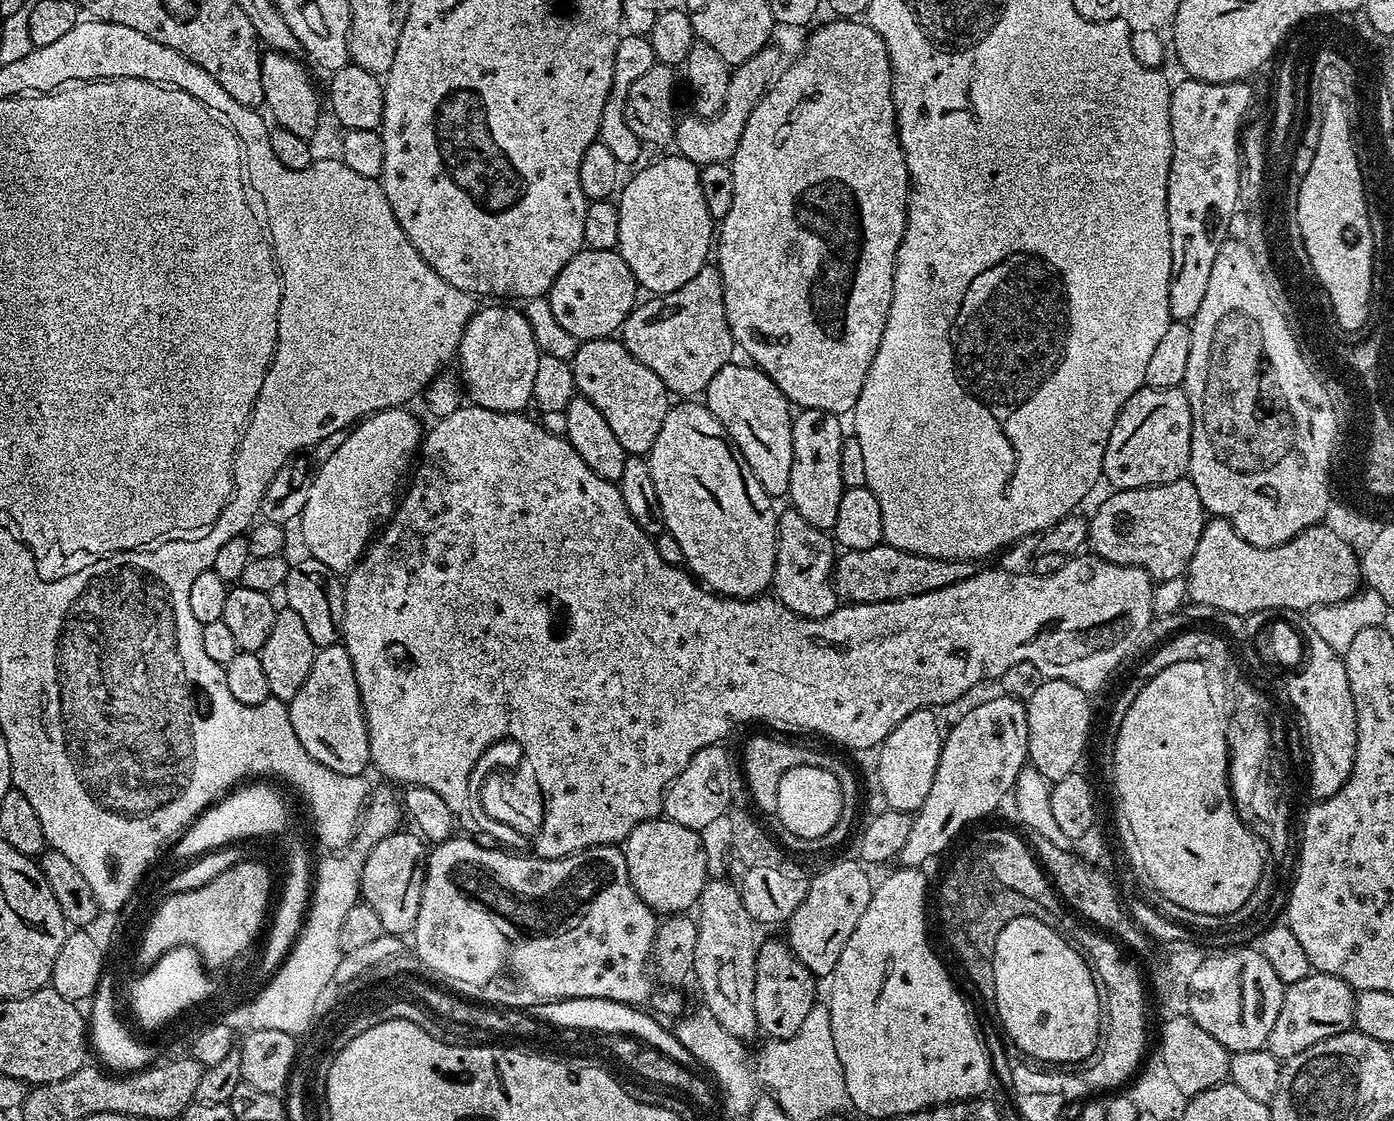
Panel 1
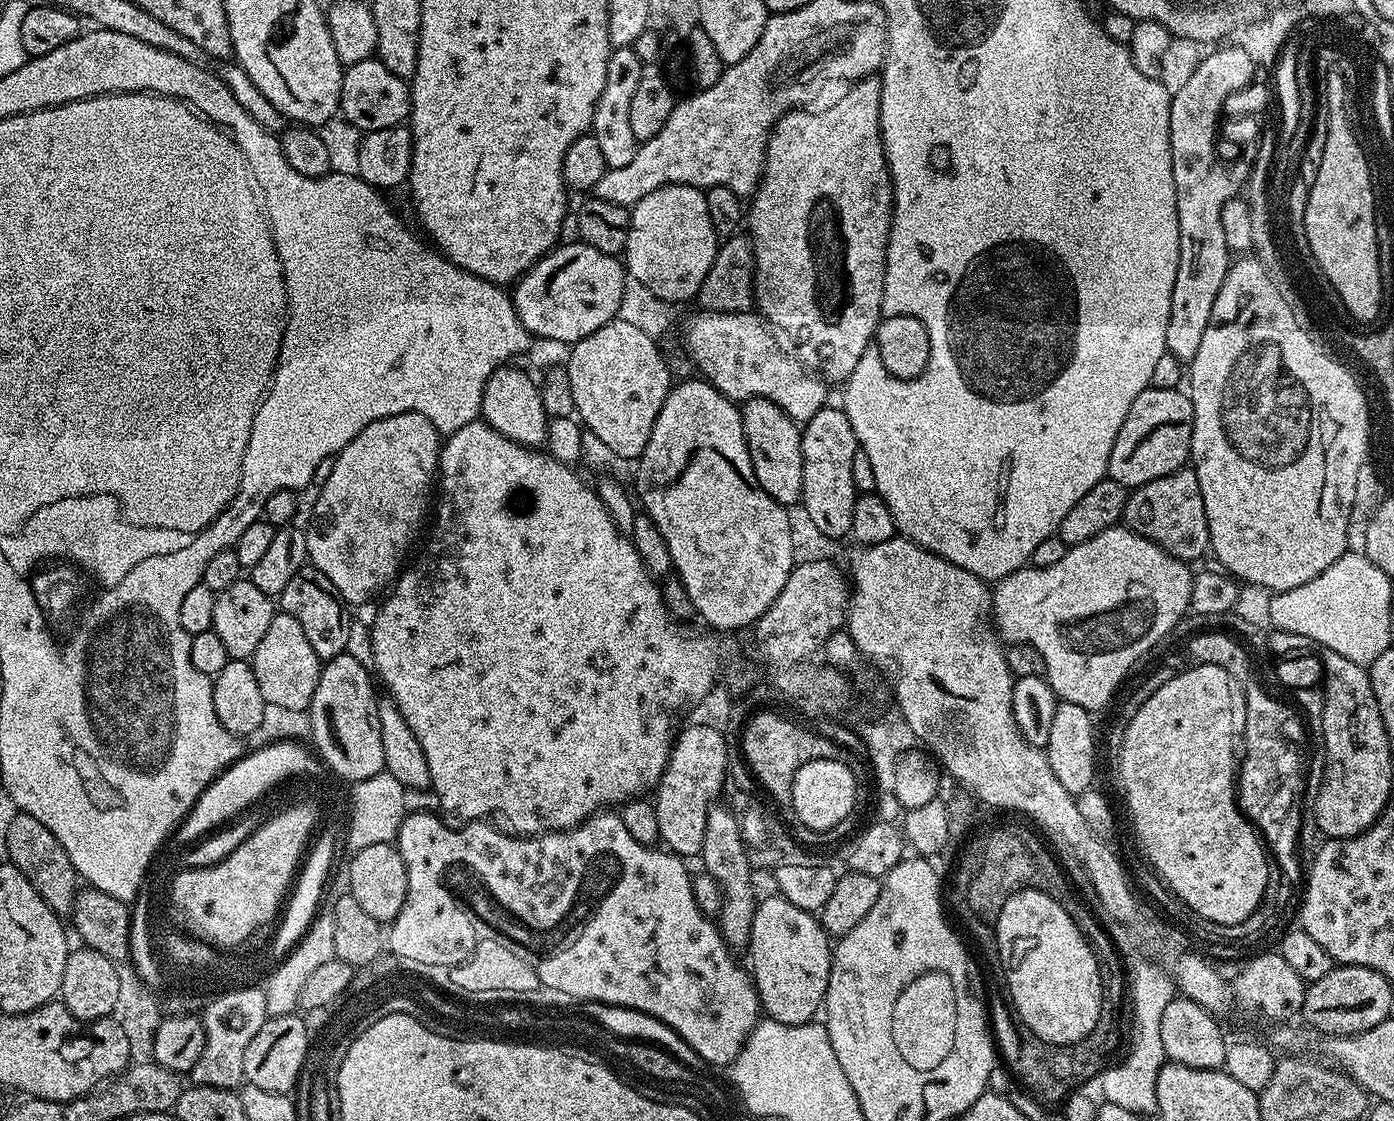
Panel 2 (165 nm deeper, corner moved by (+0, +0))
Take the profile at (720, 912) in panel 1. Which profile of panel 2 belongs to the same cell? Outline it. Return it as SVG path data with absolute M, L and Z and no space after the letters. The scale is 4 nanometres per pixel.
M714 806L706 814L706 838L702 838L699 859L704 860L703 871L714 877L723 896L718 913L718 927L722 938L733 950L747 949L758 895L752 889L754 868L748 861L748 850L743 842L743 834L740 833L740 822L731 807Z

